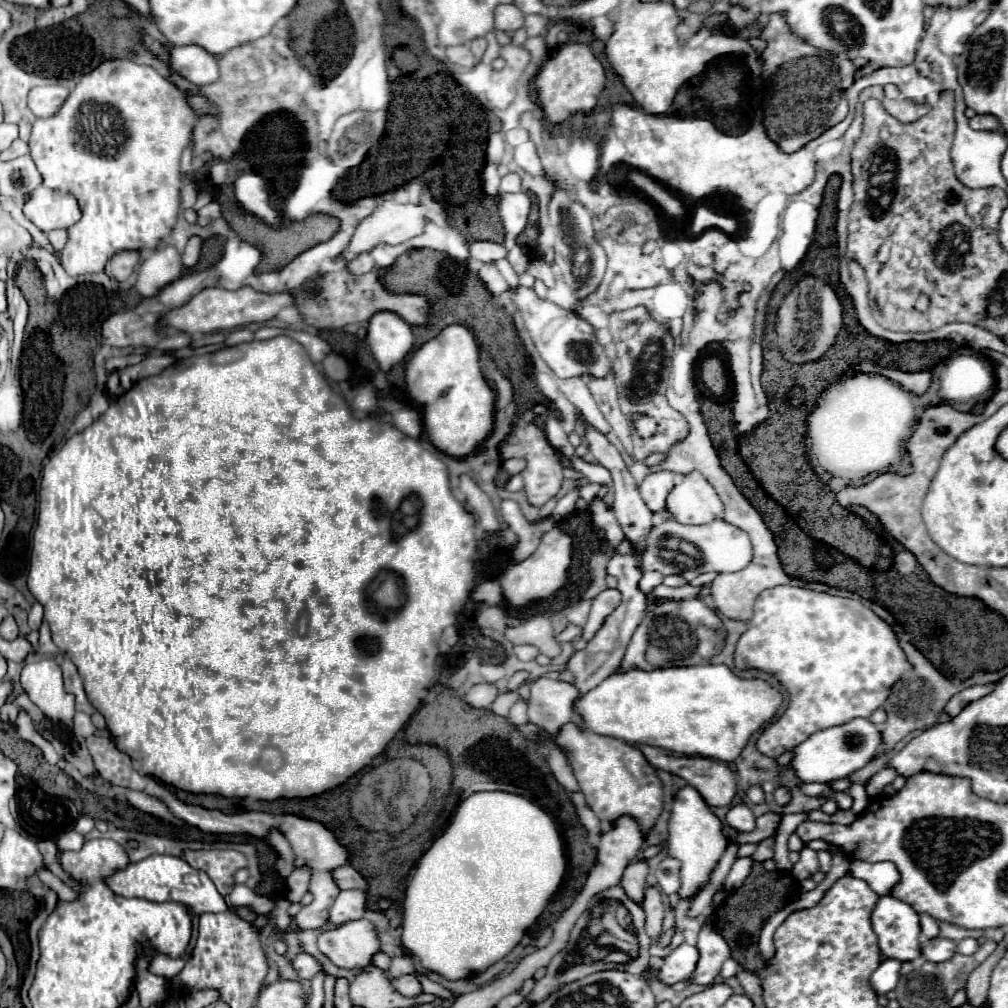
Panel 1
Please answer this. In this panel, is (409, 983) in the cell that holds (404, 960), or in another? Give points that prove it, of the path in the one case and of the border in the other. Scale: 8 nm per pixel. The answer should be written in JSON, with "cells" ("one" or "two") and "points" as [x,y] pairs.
{"cells":"two","points":[[392,978],[399,978],[404,974],[409,974],[418,970]]}

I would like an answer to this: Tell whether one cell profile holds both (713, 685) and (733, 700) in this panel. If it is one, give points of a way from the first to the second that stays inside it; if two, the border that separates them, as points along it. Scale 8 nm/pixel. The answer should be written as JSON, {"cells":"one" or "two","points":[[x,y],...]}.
{"cells":"one","points":[[725,688]]}

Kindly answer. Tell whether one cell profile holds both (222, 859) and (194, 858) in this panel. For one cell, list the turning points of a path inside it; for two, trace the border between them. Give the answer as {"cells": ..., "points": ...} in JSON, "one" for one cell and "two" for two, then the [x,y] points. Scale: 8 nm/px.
{"cells":"one","points":[[209,857]]}

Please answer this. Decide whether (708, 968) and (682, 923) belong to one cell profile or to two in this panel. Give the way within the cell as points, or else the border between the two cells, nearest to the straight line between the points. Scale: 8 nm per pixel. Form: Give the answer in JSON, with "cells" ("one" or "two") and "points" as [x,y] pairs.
{"cells":"two","points":[[697,945],[699,933],[705,925]]}

